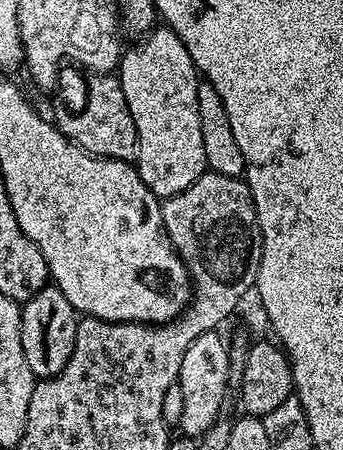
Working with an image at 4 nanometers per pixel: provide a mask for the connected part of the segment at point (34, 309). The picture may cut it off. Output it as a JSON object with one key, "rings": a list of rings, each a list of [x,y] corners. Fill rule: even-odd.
{"rings":[[[48,283],[32,299],[28,299],[21,306],[22,318],[20,319],[20,347],[24,347],[24,359],[28,359],[28,367],[34,372],[35,378],[55,377],[68,367],[68,359],[72,359],[72,347],[76,347],[76,327],[80,320],[78,310],[64,299],[64,291],[60,291],[57,285]]]}

